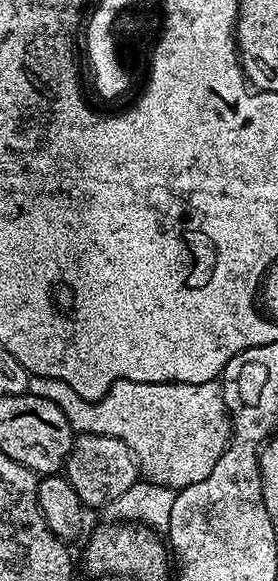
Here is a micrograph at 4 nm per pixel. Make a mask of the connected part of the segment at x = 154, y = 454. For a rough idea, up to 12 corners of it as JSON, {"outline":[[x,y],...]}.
{"outline":[[32,376],[77,435],[124,441],[175,492],[229,444],[219,381],[118,380],[97,402]]}

